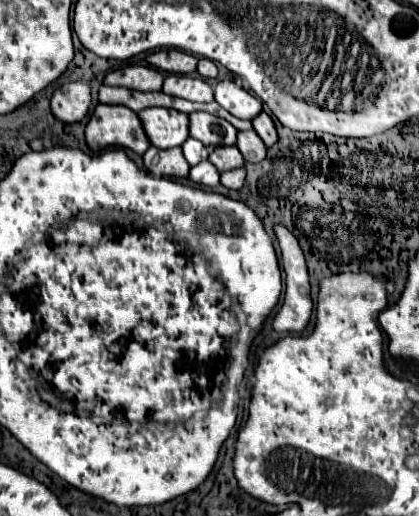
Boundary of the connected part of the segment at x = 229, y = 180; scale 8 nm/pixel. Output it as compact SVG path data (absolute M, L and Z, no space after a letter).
M232 169L232 171L220 175L220 183L226 189L240 189L244 185L244 177L246 177L244 169Z

